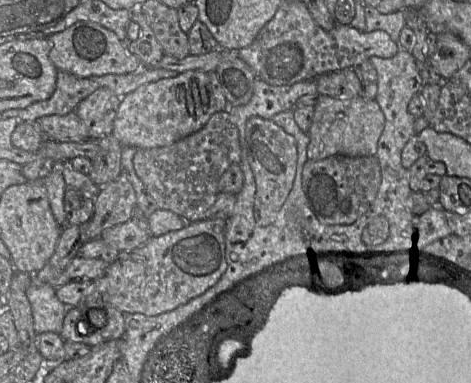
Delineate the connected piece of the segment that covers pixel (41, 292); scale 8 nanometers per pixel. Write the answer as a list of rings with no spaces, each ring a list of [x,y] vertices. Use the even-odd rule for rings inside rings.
[[[30,274],[27,297],[32,309],[35,332],[60,334],[68,306],[59,300],[56,288],[49,283],[41,283],[34,274]]]

